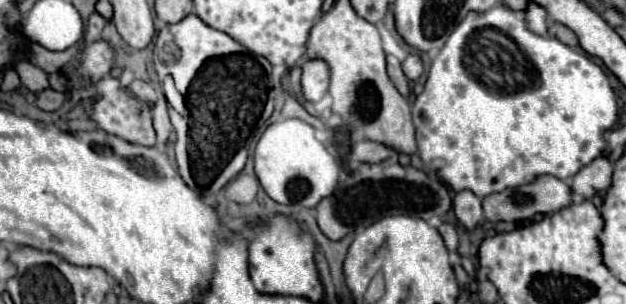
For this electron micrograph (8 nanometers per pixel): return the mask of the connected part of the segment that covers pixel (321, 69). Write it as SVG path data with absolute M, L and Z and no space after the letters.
M307 59L301 65L303 99L319 101L329 89L329 67L321 59Z

